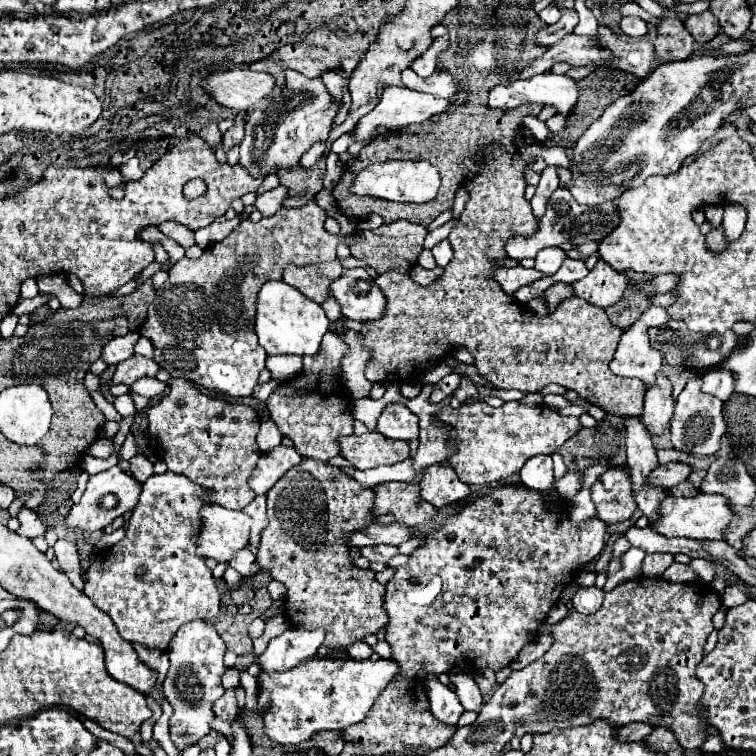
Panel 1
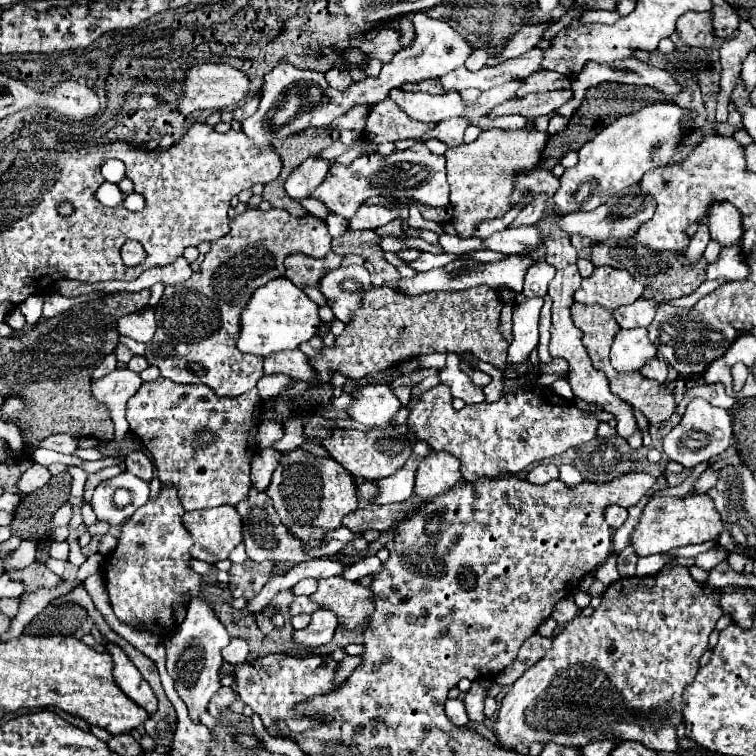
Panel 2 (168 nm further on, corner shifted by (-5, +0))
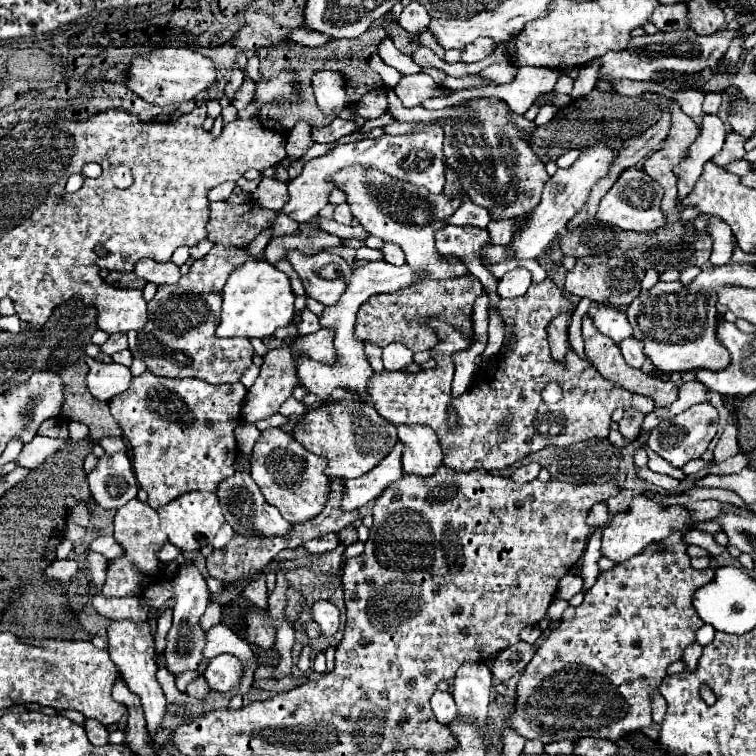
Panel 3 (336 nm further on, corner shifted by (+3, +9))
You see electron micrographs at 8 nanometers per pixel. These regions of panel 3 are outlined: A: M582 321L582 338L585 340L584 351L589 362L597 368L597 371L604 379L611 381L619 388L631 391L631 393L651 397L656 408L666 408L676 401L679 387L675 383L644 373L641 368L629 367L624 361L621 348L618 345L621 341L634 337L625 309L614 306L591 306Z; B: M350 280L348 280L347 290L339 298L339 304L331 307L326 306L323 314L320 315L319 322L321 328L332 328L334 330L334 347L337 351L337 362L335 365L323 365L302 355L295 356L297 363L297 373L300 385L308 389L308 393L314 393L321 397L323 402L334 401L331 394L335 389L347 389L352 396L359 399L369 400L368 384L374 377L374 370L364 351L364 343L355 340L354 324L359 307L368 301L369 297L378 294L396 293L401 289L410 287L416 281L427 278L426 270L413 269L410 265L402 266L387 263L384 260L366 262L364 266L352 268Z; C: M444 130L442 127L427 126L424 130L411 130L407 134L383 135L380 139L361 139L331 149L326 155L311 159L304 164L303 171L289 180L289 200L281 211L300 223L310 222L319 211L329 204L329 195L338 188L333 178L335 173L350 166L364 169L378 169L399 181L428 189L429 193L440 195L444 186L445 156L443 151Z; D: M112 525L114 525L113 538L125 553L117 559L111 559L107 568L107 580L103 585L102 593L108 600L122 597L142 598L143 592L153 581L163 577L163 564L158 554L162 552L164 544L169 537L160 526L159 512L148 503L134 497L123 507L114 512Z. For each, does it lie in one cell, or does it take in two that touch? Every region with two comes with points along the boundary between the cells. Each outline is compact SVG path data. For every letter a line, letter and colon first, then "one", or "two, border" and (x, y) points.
A: two, border (587, 314), (591, 317), (594, 324), (617, 345)
B: one
C: one
D: one

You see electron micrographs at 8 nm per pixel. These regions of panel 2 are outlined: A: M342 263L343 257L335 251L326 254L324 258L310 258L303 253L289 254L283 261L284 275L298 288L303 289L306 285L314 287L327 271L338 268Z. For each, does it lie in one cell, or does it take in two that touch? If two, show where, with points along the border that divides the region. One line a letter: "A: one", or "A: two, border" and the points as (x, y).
A: one

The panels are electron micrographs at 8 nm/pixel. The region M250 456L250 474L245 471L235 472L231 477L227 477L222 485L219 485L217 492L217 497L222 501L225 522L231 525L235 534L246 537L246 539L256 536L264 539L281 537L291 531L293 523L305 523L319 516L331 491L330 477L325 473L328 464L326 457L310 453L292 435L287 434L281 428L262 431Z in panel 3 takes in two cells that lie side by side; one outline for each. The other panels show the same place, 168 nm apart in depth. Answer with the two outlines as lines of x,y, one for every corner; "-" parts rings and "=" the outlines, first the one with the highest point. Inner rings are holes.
281,428
262,431
250,453
250,474
267,503
276,507
283,519
293,523
305,523
319,516
329,499
330,477
326,475
326,457
310,453
298,441
=
237,471
231,477
227,477
226,481
219,485
217,497
222,501
222,513
225,522
231,525
235,534
246,537
246,539
256,536
264,539
281,537
289,533
293,527
293,524
283,519
276,507
267,503
251,474
245,473
245,471

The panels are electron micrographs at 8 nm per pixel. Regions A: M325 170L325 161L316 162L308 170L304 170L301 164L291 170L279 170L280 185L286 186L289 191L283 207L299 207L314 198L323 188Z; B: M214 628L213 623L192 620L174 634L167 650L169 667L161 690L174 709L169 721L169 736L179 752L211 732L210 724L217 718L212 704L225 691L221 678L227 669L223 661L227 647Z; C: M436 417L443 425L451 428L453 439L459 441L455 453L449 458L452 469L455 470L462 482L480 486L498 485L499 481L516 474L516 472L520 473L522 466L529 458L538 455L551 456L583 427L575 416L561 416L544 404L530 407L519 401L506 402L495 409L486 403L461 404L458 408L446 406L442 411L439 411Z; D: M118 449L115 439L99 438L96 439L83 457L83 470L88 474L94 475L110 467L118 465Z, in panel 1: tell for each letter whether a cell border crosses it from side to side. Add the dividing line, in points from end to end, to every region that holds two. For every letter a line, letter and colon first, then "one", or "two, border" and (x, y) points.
A: one
B: one
C: one
D: two, border (117, 454), (115, 453), (105, 458), (89, 454), (85, 455)

